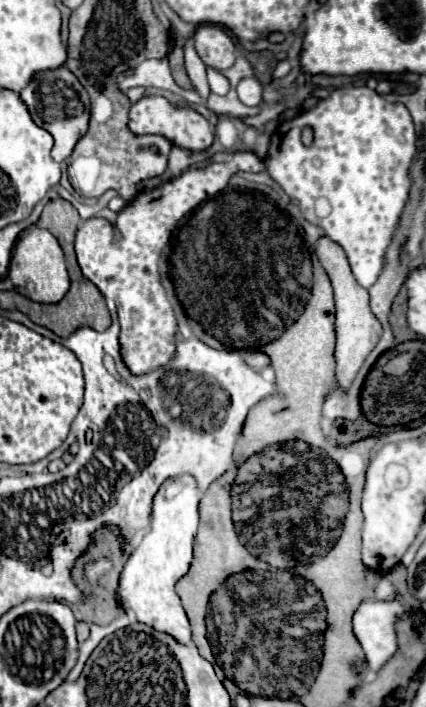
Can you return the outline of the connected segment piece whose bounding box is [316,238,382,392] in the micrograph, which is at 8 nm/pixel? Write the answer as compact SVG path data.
M320 238L316 244L318 260L322 262L326 274L330 276L332 288L334 288L334 300L336 300L336 386L340 386L344 392L348 392L352 380L356 378L360 366L364 364L366 356L372 352L372 348L378 344L382 336L382 326L374 314L370 314L370 298L368 290L362 288L356 278L352 276L352 270L348 266L344 250L332 242L330 238Z

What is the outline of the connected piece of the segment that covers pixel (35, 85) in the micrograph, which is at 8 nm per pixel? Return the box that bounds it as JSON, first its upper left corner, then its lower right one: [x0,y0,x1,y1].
[20,68,90,162]

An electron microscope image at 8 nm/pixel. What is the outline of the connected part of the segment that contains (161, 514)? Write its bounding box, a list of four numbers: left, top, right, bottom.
[118,476,200,644]

